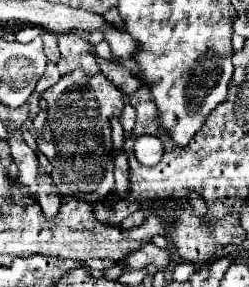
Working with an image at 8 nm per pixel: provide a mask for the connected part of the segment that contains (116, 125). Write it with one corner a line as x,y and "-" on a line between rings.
112,118
110,124
112,124
112,144
114,144
114,150
120,150
122,144
124,144
122,124
120,124
120,120
116,120
116,118

